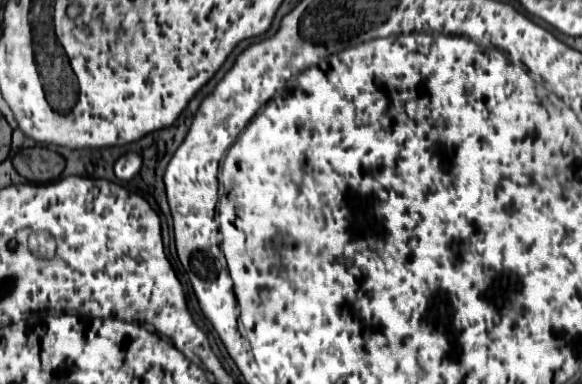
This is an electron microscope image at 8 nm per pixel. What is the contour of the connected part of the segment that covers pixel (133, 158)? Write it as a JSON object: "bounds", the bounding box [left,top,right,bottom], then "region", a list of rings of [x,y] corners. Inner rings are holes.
{"bounds":[114,153,142,181],"region":[[[126,153],[116,161],[114,171],[118,179],[130,181],[140,171],[140,167],[142,167],[142,157],[138,153]]]}

